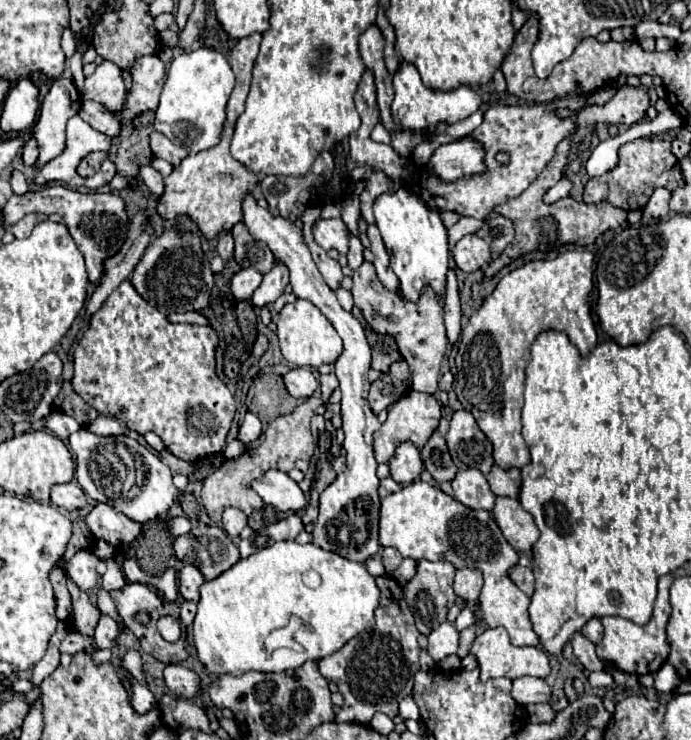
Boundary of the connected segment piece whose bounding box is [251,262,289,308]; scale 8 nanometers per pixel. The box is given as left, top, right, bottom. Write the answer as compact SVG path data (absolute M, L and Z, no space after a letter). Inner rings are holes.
M277 262L277 266L275 266L271 272L267 272L267 274L263 276L261 286L253 292L251 304L257 306L257 308L273 304L273 302L283 294L283 290L285 290L287 284L289 284L287 268L285 268L281 262Z

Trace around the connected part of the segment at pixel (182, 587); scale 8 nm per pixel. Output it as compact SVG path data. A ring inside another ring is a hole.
M187 564L181 568L179 572L179 594L185 598L185 600L191 600L191 602L197 602L199 600L199 586L203 584L203 574Z

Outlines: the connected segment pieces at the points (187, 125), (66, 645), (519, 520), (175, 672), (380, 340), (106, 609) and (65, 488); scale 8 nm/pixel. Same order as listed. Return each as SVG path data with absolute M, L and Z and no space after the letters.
M211 48L183 52L173 58L155 116L155 130L187 152L201 152L219 144L225 118L225 104L233 90L235 76L225 56Z
M71 630L71 632L67 634L67 638L61 642L59 650L61 650L63 654L71 654L71 656L73 656L73 654L83 652L83 650L87 650L87 652L91 654L91 652L97 650L97 648L95 648L95 644L91 642L91 638L85 638L85 636L81 636L79 632Z
M497 498L493 514L507 542L517 552L527 554L539 538L539 528L535 526L533 516L523 510L523 506L515 498Z
M167 664L163 674L165 674L167 688L179 698L189 700L189 698L195 698L201 692L199 676L193 670L181 666L181 664Z
M361 318L361 324L365 328L365 334L367 334L367 340L369 340L369 346L371 346L371 354L373 354L373 370L379 370L379 372L387 372L389 366L397 360L401 360L401 354L397 352L397 344L391 336L381 336L381 334L375 334L371 330L369 324L365 324L365 320Z
M99 588L99 592L97 592L97 608L99 608L99 612L101 612L101 614L111 616L119 626L123 626L123 628L125 628L123 618L119 616L119 612L117 612L117 608L115 608L115 604L113 604L113 600L111 600L109 592L107 592L107 590L103 590L103 588Z
M65 482L65 484L55 484L51 488L51 504L65 508L67 512L83 510L87 506L85 492L77 482Z

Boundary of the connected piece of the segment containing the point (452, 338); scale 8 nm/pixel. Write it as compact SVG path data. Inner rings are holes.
M449 268L447 272L447 292L445 292L445 326L447 326L447 338L451 344L457 342L461 332L461 304L459 304L459 292L457 292L457 276Z

